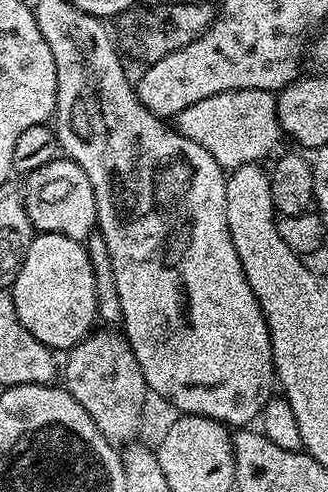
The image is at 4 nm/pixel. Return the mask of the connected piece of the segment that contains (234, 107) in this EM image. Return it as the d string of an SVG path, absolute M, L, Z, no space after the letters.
M233 90L201 98L201 102L193 102L193 106L181 110L173 124L185 138L197 142L197 146L205 146L225 170L248 163L247 144L255 147L257 155L267 156L281 137L276 97L265 90Z

